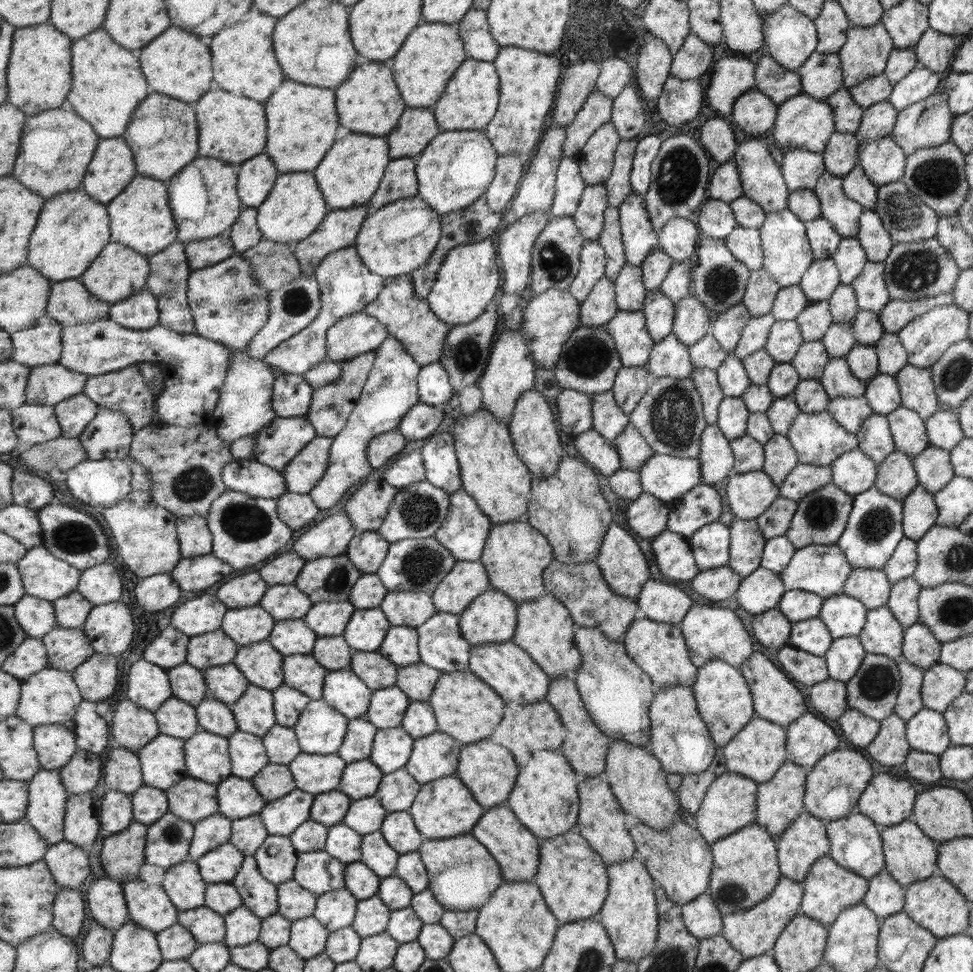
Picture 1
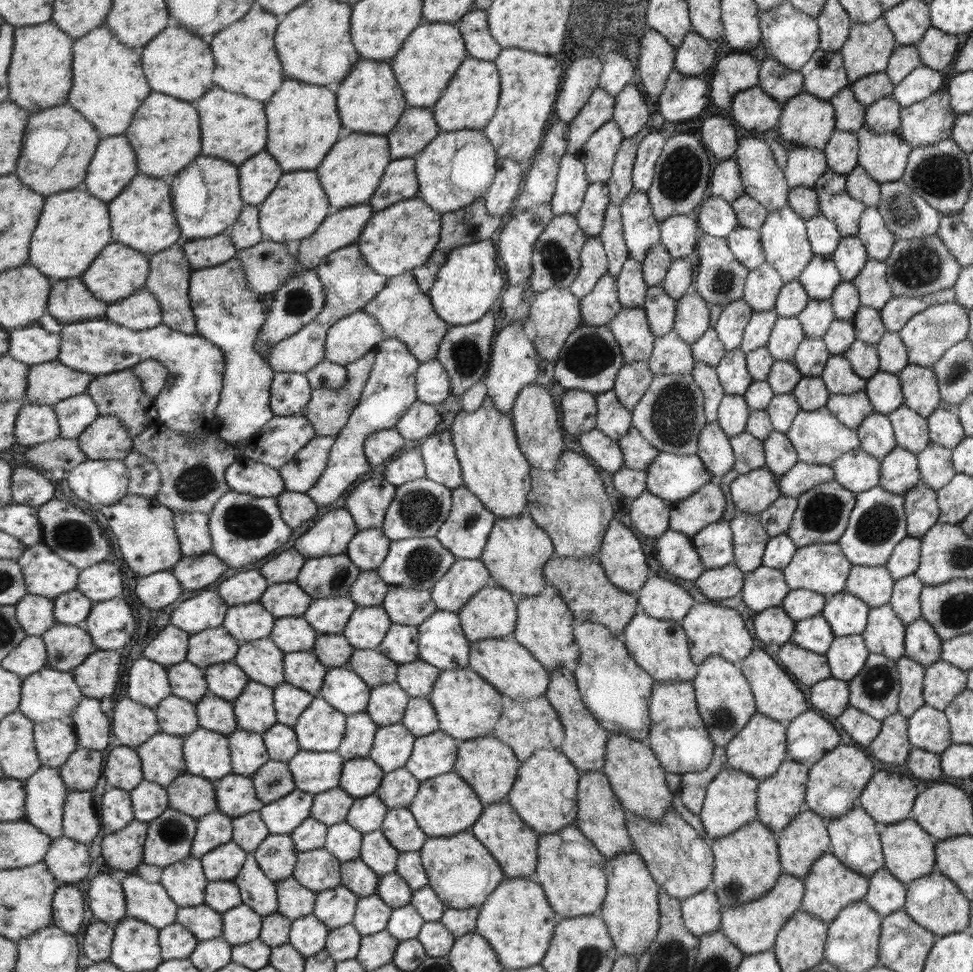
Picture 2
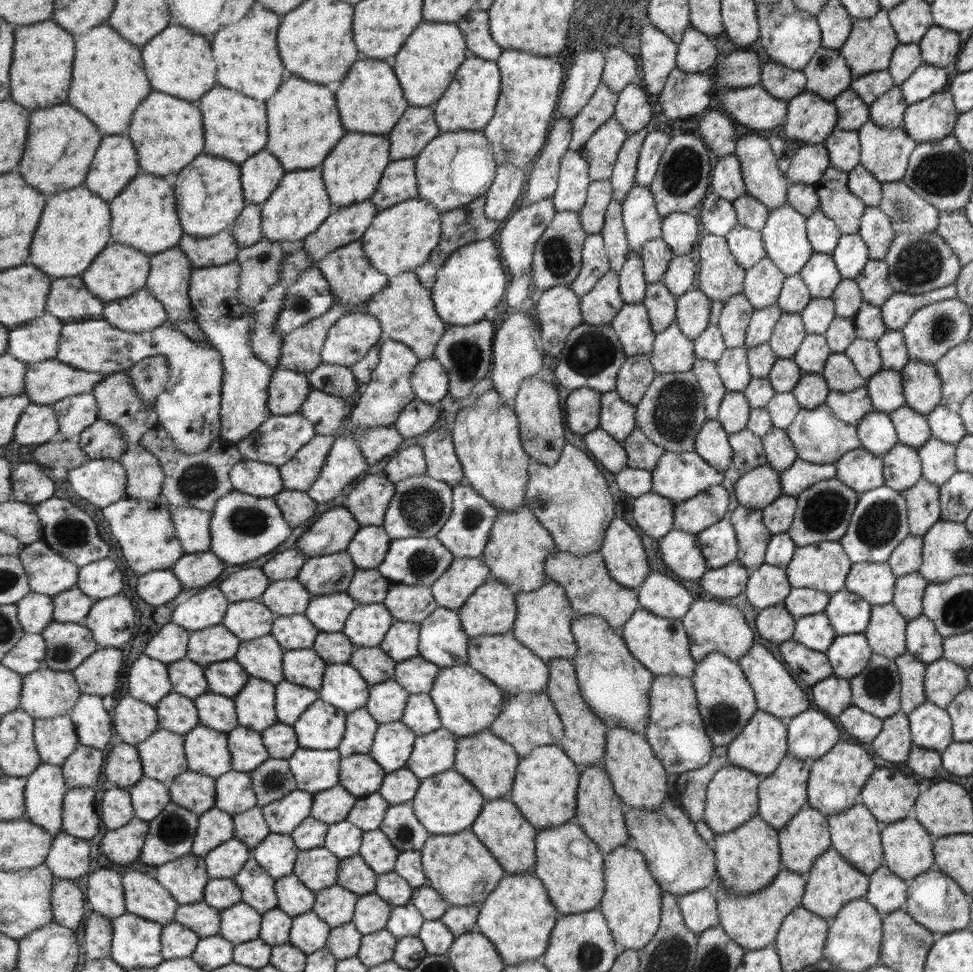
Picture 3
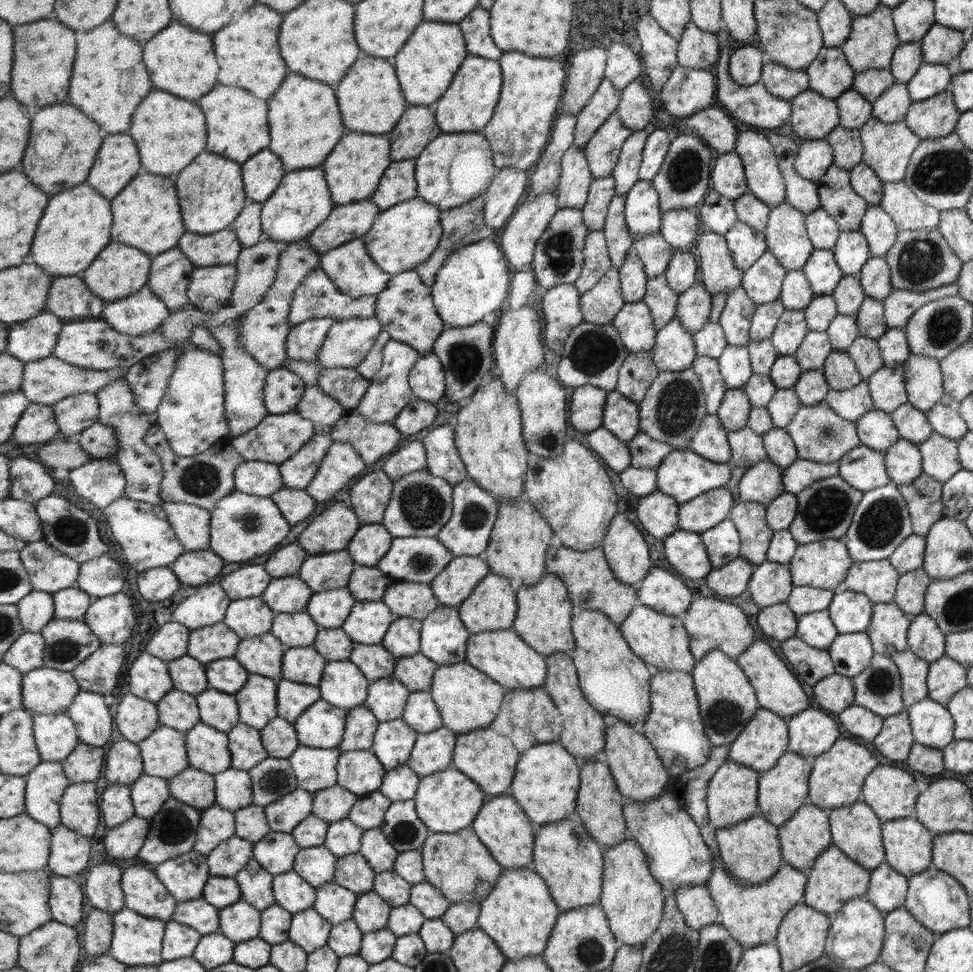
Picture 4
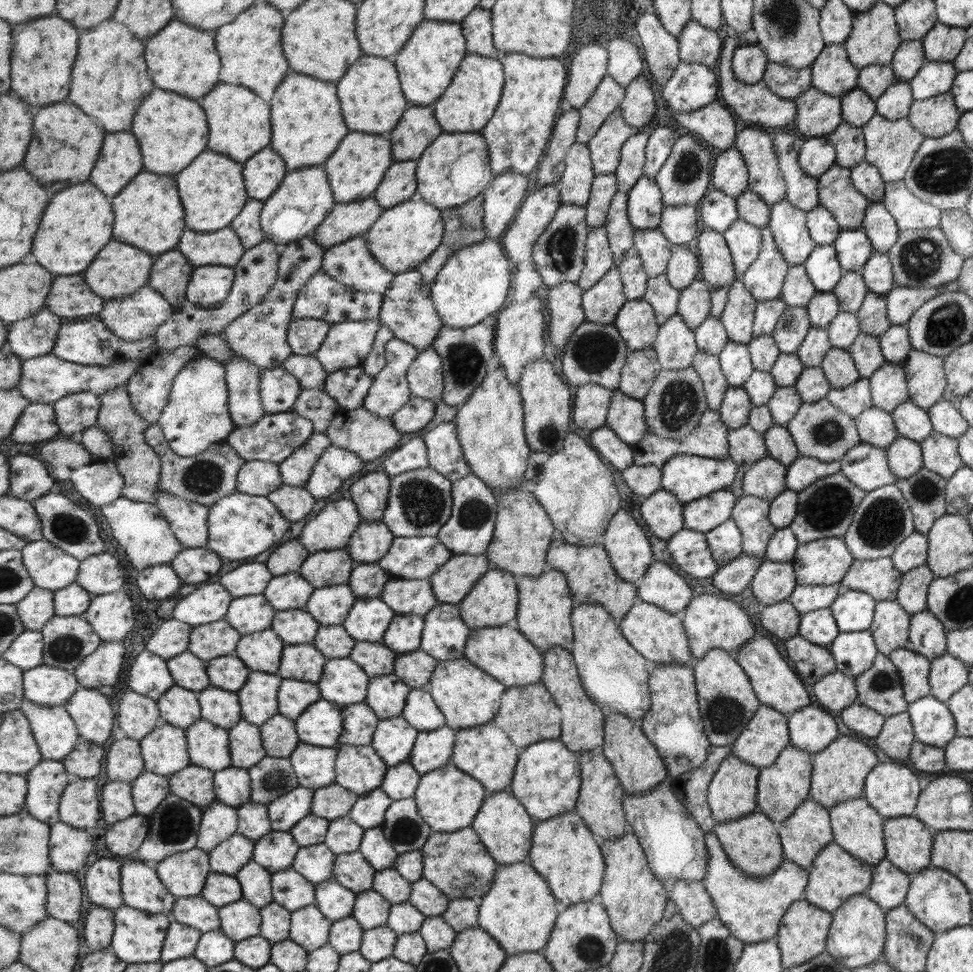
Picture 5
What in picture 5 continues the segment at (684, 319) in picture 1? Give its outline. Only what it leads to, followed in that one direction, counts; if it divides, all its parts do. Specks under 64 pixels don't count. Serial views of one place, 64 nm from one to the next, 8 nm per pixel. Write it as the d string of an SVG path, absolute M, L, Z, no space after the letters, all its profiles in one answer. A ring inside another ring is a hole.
M700 277L682 291L678 313L685 319L691 330L701 324L711 312L711 294L707 290L707 280Z

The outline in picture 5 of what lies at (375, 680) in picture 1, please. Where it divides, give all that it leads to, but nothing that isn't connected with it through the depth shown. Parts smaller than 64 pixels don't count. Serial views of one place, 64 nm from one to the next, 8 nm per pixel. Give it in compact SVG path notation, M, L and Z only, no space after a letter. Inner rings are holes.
M358 641L350 657L373 678L393 673L398 655L383 642Z

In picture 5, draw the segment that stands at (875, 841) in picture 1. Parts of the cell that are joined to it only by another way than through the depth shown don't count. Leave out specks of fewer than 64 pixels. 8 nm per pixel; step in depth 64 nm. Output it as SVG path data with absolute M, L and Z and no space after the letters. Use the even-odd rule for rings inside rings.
M861 796L844 800L827 808L832 830L832 841L840 846L849 856L876 865L884 858L884 842L882 837L882 816L877 814L874 808L869 806Z

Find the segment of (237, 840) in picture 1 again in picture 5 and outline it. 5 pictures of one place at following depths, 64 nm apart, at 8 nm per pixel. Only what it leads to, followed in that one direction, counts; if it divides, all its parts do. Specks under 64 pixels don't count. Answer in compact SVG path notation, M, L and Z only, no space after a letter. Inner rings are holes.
M252 800L238 808L240 821L238 833L255 841L272 831L272 822L268 813L268 805Z

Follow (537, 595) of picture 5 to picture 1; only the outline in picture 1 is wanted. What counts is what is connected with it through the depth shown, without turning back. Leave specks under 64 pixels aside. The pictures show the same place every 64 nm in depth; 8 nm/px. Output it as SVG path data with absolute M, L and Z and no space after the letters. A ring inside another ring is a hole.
M547 592L533 602L523 602L518 607L518 626L516 636L512 638L523 650L527 650L533 660L553 680L564 676L573 676L584 664L580 647L576 645L577 625L571 612L559 598Z

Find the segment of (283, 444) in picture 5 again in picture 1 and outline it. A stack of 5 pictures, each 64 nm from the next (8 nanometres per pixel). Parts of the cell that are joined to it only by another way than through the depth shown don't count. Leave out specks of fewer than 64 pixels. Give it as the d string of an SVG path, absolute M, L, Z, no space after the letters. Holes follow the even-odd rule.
M278 416L259 431L254 458L283 471L317 436L316 428L308 418Z

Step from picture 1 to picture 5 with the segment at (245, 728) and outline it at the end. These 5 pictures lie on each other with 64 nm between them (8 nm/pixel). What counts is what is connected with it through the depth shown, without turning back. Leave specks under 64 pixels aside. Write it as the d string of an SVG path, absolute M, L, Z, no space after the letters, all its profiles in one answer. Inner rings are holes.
M253 670L245 686L238 691L243 718L257 726L263 726L279 713L280 686L285 680L280 674Z

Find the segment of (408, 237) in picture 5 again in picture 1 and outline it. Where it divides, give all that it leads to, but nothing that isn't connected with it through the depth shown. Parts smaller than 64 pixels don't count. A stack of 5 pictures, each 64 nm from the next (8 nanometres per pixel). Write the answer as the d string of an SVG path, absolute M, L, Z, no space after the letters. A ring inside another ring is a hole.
M400 198L391 201L383 206L381 210L376 209L365 219L364 225L360 230L356 240L356 247L364 263L375 273L380 274L386 279L388 277L401 277L405 274L412 274L414 270L420 269L428 264L428 260L440 245L443 236L443 226L441 215L425 199L417 198Z

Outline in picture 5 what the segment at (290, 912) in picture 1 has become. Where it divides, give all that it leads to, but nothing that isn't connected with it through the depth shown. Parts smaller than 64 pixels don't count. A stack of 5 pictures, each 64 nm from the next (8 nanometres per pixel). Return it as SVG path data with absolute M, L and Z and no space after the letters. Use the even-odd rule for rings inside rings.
M294 868L272 875L272 893L274 901L290 911L316 904L316 885Z

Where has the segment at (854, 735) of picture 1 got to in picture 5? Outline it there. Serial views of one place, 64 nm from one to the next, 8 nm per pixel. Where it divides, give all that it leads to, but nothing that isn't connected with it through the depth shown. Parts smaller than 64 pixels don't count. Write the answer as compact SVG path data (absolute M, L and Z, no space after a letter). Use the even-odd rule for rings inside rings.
M857 702L846 706L838 715L849 730L867 738L875 738L885 720L884 716Z

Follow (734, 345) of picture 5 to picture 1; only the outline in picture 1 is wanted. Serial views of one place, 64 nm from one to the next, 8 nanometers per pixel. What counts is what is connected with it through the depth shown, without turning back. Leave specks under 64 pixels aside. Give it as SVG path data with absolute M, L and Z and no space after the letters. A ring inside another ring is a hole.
M732 352L726 353L715 372L723 396L740 397L750 385L741 361Z

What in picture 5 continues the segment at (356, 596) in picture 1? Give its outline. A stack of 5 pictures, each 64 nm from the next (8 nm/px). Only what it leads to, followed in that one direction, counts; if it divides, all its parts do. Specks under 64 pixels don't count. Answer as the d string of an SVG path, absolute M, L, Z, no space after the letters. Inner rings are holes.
M361 563L353 569L349 585L358 598L380 597L391 578L377 563Z

